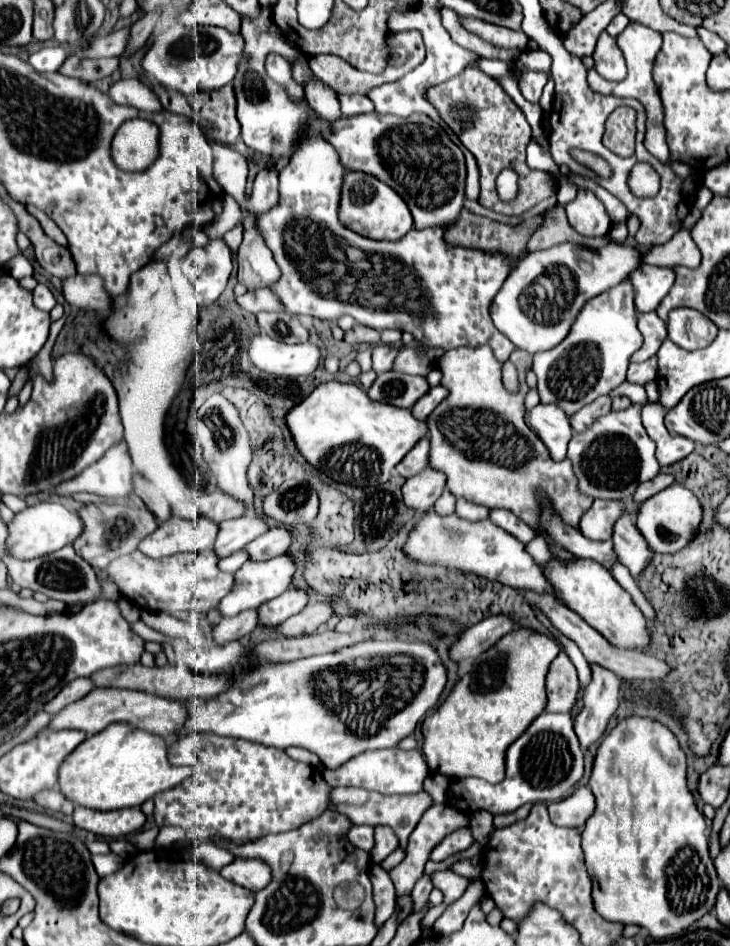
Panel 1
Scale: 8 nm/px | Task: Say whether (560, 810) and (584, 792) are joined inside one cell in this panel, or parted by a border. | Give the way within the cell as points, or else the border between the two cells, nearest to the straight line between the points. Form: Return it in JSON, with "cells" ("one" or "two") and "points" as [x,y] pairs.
{"cells":"one","points":[[574,806]]}

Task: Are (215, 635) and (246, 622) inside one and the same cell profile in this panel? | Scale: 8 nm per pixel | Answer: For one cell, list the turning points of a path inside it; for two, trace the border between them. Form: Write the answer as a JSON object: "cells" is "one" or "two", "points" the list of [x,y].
{"cells":"one","points":[[230,628]]}

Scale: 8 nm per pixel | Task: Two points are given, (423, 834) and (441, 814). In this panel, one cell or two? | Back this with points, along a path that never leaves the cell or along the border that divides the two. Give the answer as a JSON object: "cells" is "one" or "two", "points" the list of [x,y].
{"cells":"one","points":[[437,829]]}

